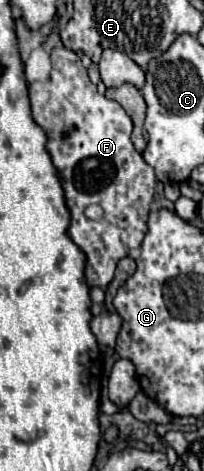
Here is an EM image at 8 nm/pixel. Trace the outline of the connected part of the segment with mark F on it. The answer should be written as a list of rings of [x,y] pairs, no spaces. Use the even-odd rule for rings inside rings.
[[[54,48],[50,54],[50,60],[52,60],[52,72],[48,80],[30,84],[32,118],[46,132],[46,138],[48,138],[46,150],[52,158],[52,164],[58,170],[58,180],[62,184],[66,206],[70,210],[68,236],[86,254],[86,268],[84,268],[86,282],[88,286],[106,288],[108,282],[114,278],[116,262],[128,256],[130,250],[138,250],[144,240],[148,212],[154,198],[154,188],[156,188],[156,178],[154,178],[154,170],[146,166],[144,158],[134,150],[130,142],[132,120],[128,118],[128,114],[122,110],[118,102],[112,102],[106,96],[98,94],[96,86],[90,82],[88,72],[82,66],[76,52],[68,48]],[[90,204],[102,206],[104,216],[100,220],[90,220],[84,216],[84,210]]]

